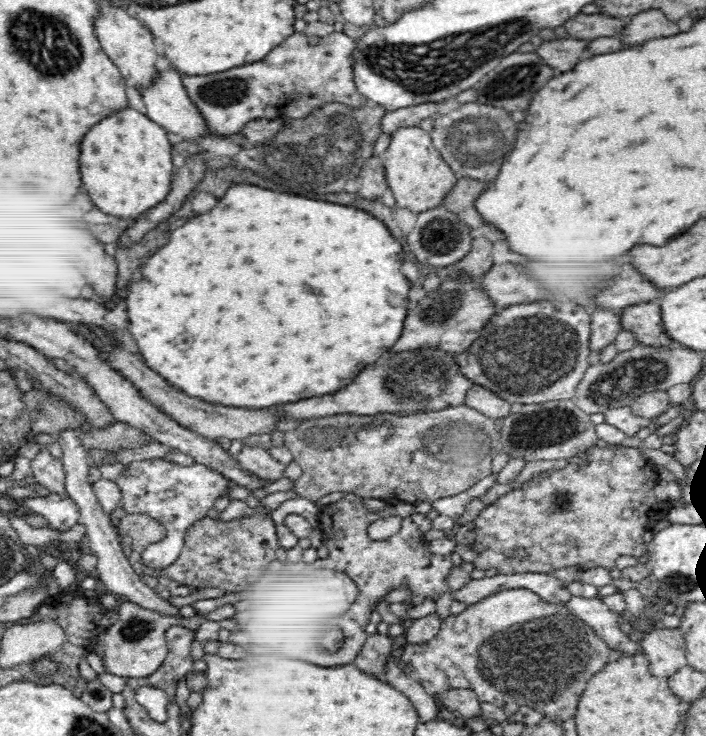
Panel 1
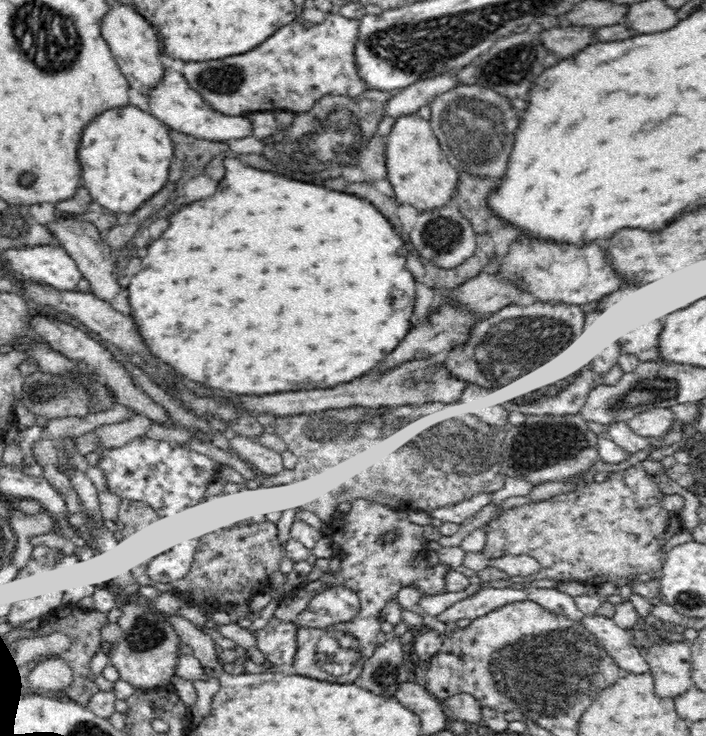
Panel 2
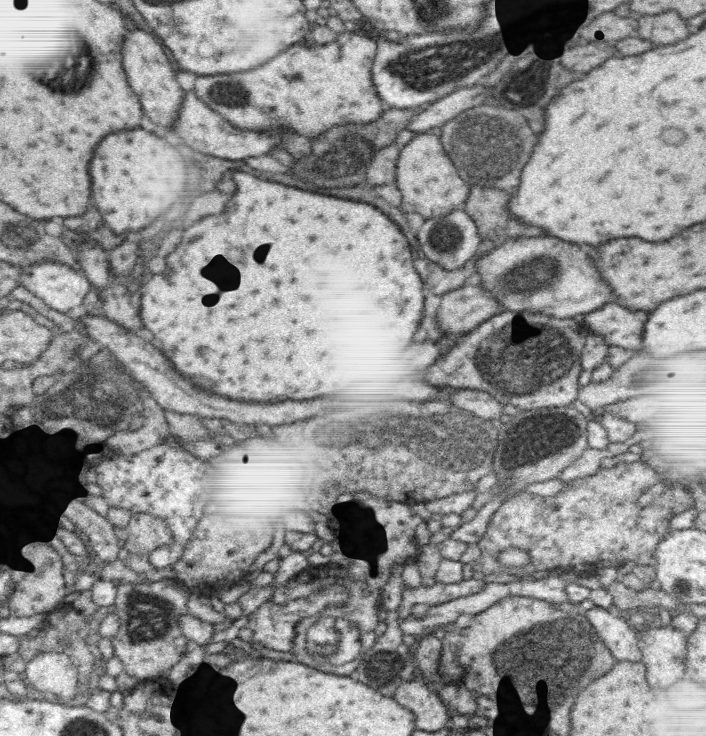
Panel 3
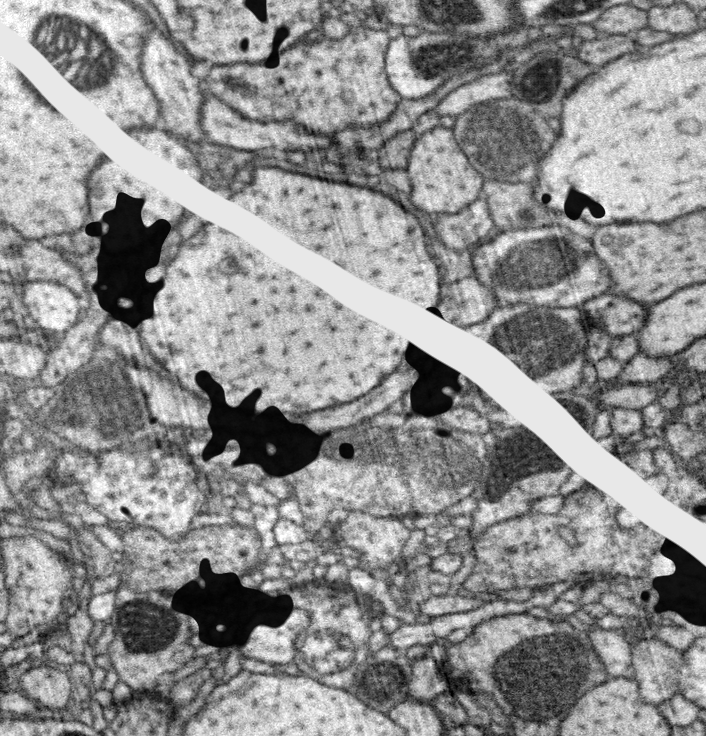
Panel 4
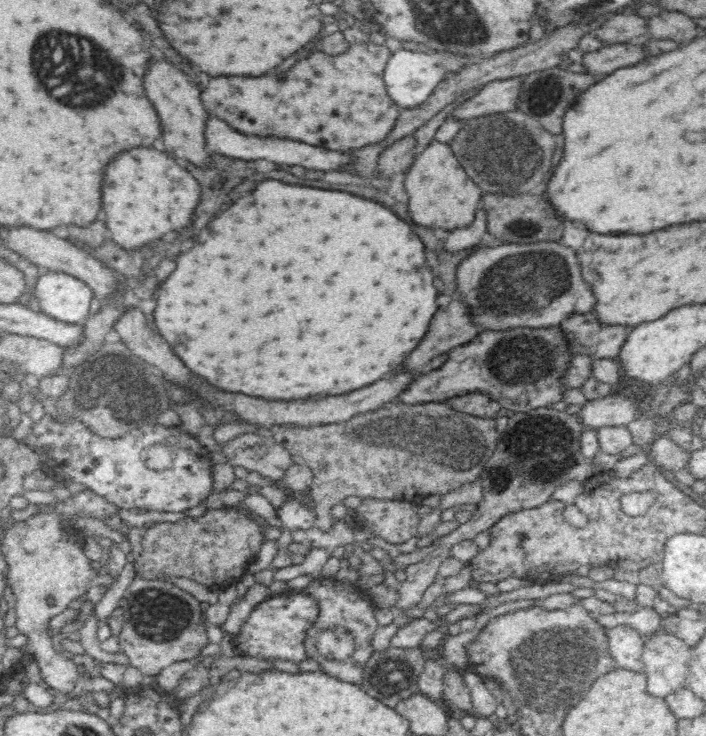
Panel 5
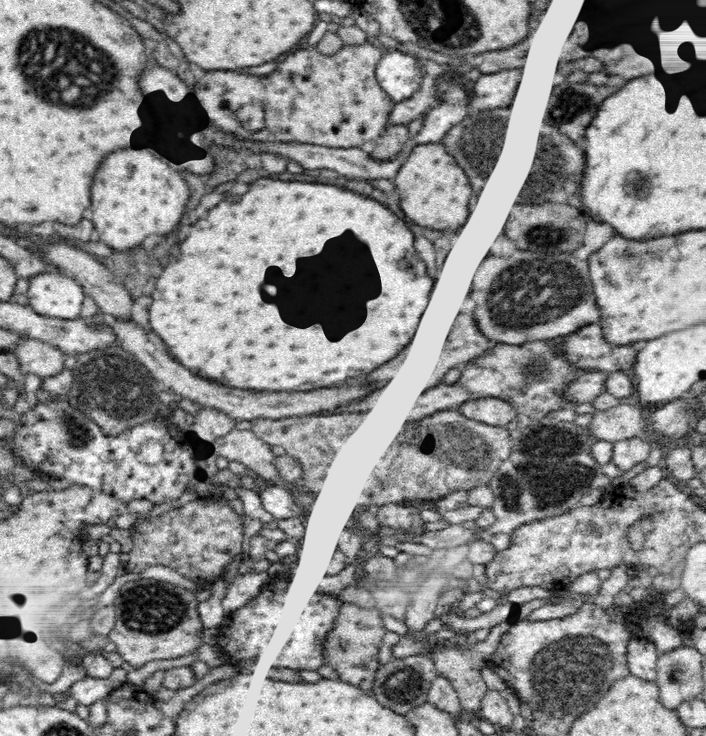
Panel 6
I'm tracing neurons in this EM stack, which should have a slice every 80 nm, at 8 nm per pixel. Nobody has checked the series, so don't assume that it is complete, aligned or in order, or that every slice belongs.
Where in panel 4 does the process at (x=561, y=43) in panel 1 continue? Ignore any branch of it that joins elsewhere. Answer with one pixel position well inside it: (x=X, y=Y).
(x=598, y=53)

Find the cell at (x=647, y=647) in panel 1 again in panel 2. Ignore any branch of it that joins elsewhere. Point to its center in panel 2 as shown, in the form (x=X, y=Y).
(x=670, y=662)

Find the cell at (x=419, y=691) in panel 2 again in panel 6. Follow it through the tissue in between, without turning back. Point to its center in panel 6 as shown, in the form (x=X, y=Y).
(x=432, y=725)

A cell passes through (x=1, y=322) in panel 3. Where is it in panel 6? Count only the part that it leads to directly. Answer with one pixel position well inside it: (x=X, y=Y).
(x=36, y=358)

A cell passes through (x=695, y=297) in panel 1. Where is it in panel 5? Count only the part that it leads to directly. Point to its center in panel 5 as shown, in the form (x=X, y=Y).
(x=655, y=351)

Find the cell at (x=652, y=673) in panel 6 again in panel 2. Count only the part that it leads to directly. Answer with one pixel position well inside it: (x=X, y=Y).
(x=619, y=644)

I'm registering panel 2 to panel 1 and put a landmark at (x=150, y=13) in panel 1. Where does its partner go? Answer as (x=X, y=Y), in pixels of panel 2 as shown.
(x=144, y=0)

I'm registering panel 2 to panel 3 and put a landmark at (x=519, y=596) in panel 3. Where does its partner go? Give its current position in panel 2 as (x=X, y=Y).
(x=524, y=606)

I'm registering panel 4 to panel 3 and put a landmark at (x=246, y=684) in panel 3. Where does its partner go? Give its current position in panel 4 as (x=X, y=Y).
(x=240, y=693)

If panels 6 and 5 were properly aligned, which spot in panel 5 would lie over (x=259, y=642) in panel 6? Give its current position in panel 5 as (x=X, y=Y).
(x=265, y=645)

